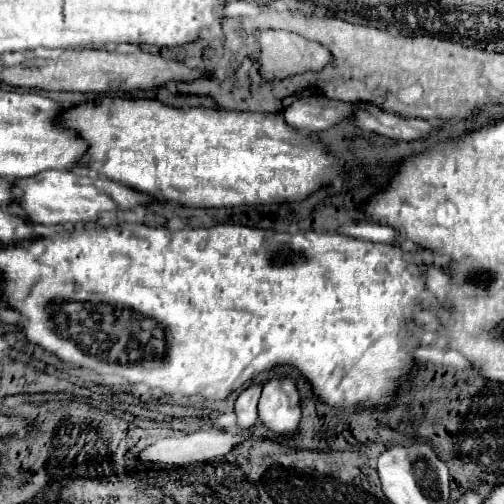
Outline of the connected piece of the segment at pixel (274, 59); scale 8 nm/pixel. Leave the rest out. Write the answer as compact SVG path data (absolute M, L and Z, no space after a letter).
M262 31L258 37L262 45L260 69L306 67L310 71L320 71L324 65L332 63L332 53L328 53L328 49L300 35L288 31Z

